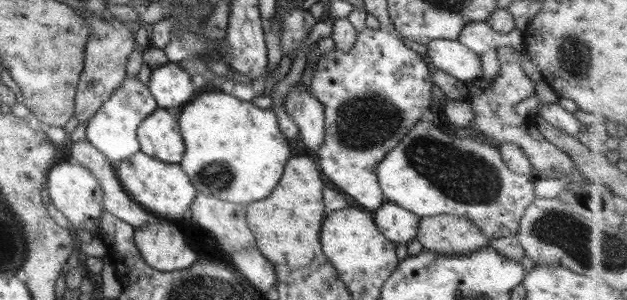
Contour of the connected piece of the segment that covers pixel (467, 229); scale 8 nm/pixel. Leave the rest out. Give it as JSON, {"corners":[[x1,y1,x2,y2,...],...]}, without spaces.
{"corners":[[450,214,419,217,415,239,428,253,450,256,482,250,490,242,470,220]]}

